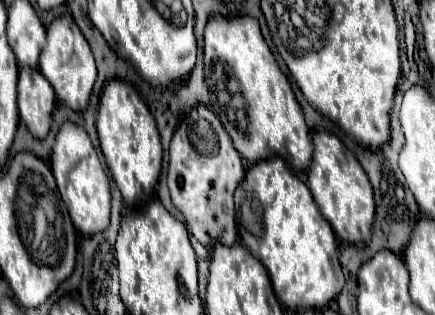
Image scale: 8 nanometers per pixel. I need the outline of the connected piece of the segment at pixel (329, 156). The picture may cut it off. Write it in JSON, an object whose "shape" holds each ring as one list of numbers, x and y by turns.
{"shape":[[316,131,314,137,312,163,308,167,308,187,320,213,328,219,334,233,344,243,368,243,372,221,374,221,374,193,364,173,362,165,356,161,354,153,344,147,344,143,330,131]]}

